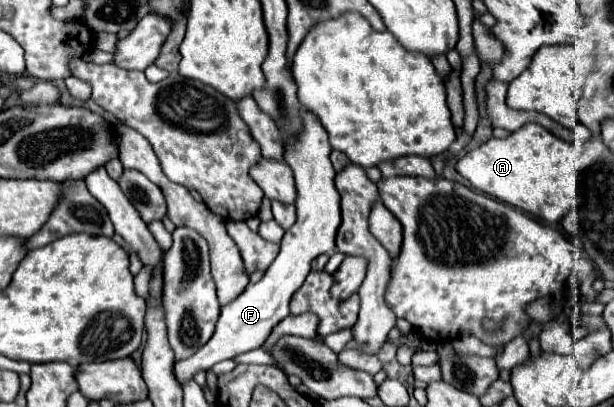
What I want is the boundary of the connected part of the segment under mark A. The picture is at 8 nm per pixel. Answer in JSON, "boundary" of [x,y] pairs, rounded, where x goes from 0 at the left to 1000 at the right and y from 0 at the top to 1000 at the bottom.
{"boundary":[[[857,305],[847,319],[834,324],[827,339],[798,339],[795,349],[775,359],[743,398],[743,423],[756,432],[769,462],[798,477],[824,501],[834,501],[847,516],[857,516],[894,550],[910,548],[928,516],[941,506],[941,423],[938,423],[938,369],[928,349],[906,339],[879,305]]]}

